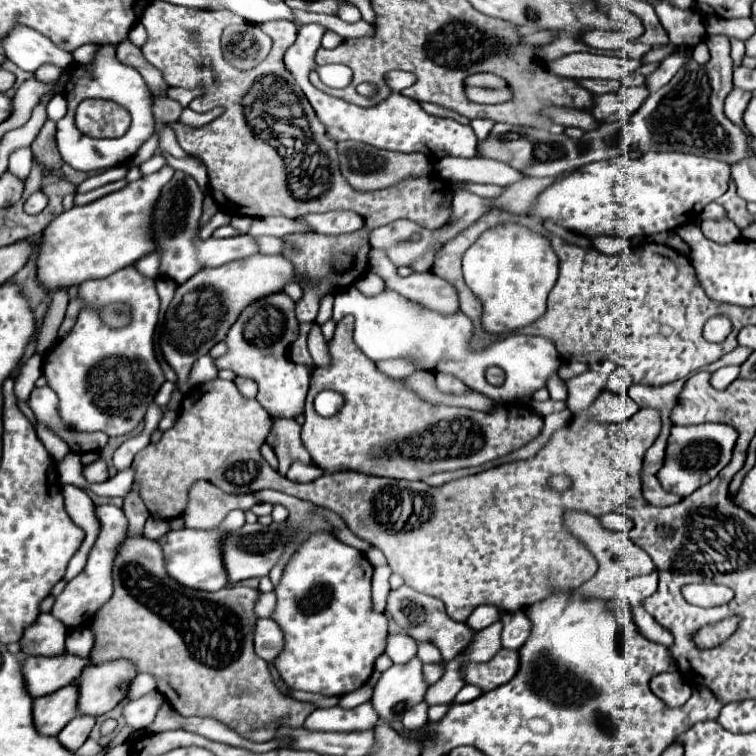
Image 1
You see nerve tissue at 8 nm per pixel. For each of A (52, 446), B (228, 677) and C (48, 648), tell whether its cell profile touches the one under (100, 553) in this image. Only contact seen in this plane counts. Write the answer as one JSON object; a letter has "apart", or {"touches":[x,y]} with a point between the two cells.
{"A":"apart","B":{"touches":[113,567]},"C":{"touches":[60,620]}}

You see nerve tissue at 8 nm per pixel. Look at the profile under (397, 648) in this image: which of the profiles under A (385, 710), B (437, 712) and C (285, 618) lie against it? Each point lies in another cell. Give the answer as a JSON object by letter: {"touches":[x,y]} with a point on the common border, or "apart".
{"A":{"touches":[404,662]},"B":"apart","C":{"touches":[384,640]}}

